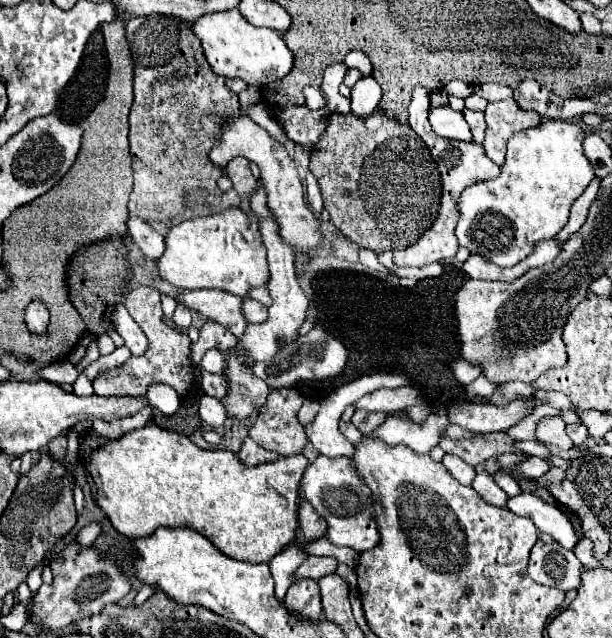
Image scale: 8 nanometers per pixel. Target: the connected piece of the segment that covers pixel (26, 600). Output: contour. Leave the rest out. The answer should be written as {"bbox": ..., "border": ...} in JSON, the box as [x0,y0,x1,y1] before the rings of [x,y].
{"bbox":[17,582,33,622],"border":[[[23,582],[19,588],[17,588],[17,598],[21,604],[29,604],[27,606],[27,620],[31,622],[31,614],[33,614],[33,594],[29,590],[29,586]]]}

